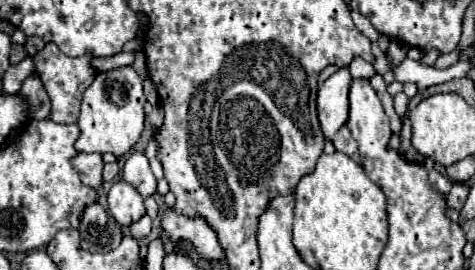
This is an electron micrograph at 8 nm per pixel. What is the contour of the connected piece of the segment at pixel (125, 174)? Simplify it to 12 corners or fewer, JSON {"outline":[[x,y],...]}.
{"outline":[[132,153],[122,179],[142,197],[156,193],[146,155]]}

